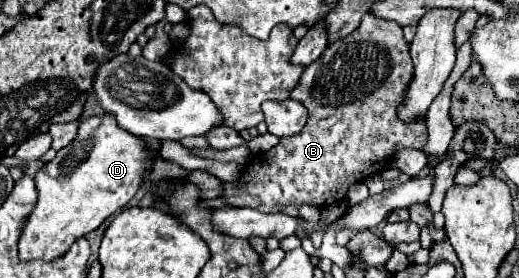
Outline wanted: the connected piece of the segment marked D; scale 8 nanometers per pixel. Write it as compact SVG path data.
M112 113L82 121L76 139L36 173L38 203L18 243L20 259L52 261L64 255L72 241L98 229L136 195L144 173L152 171L154 159L148 153L148 143L118 127Z

